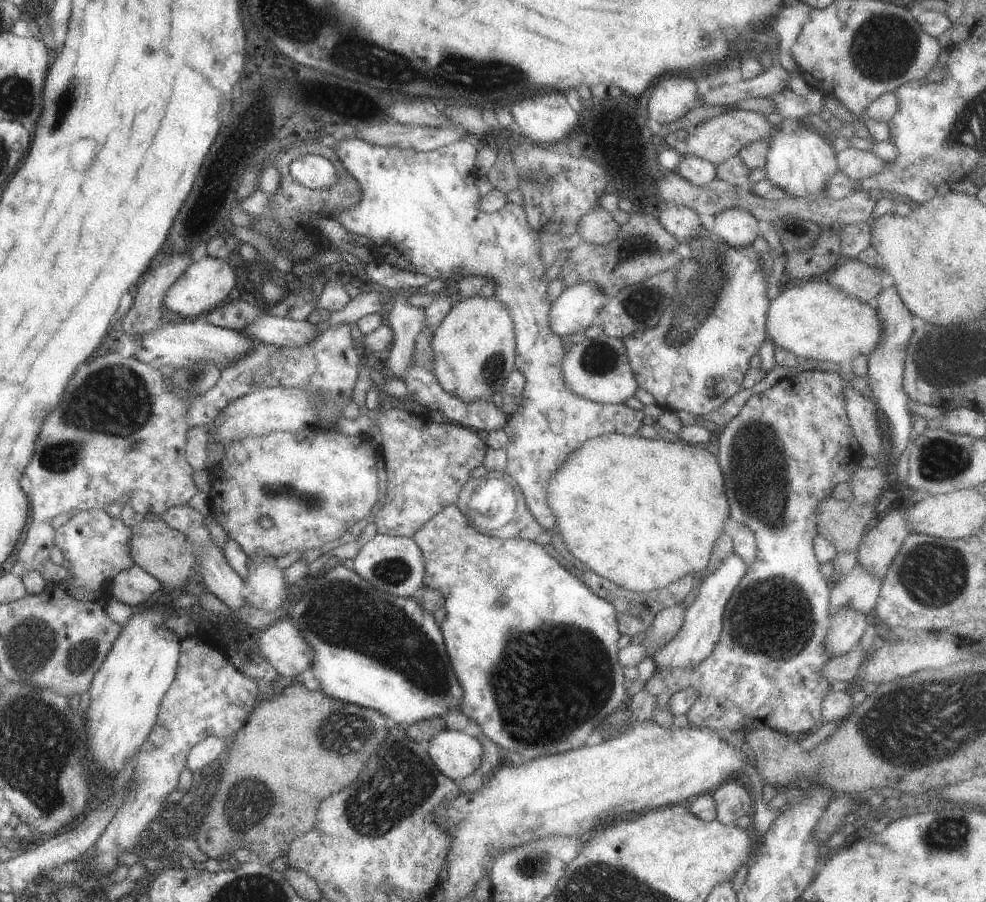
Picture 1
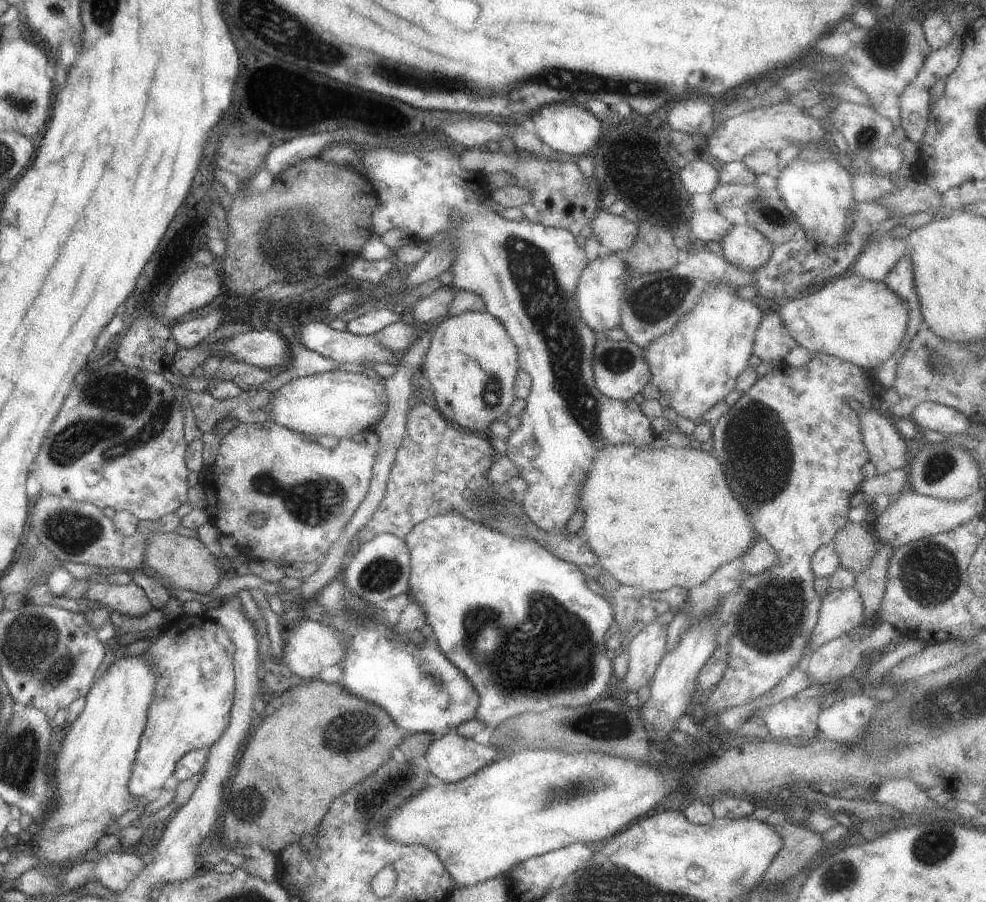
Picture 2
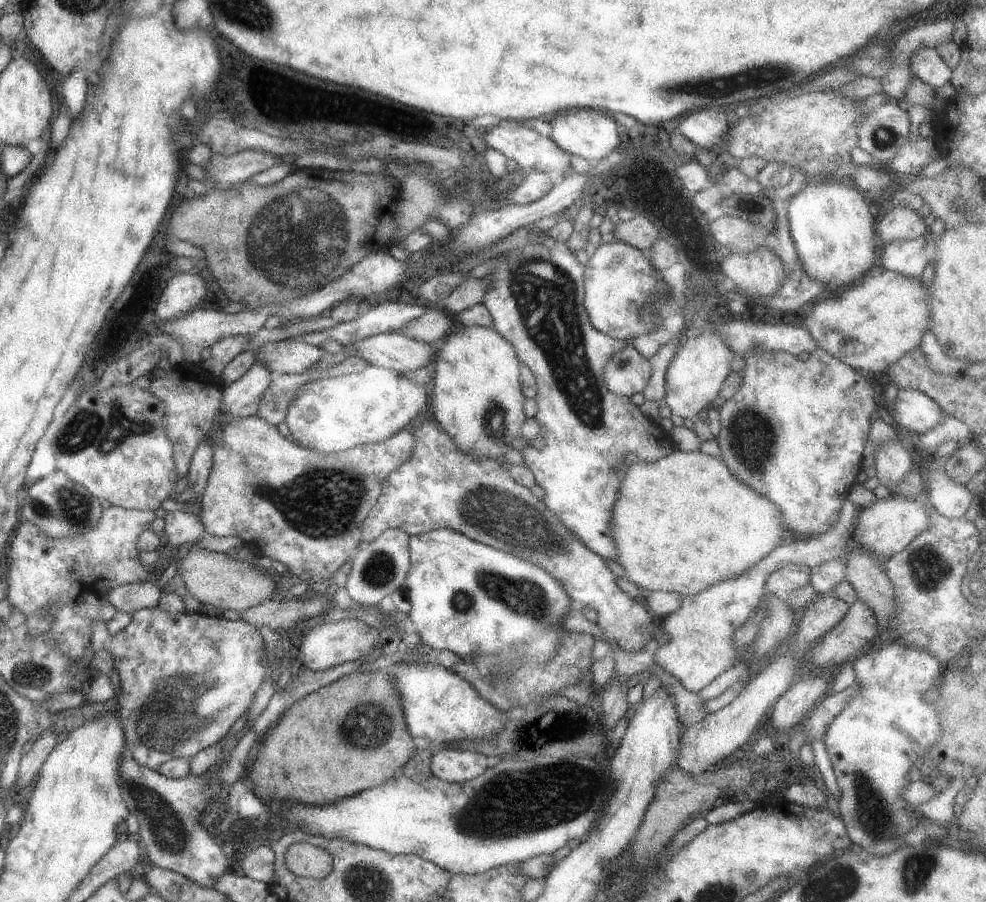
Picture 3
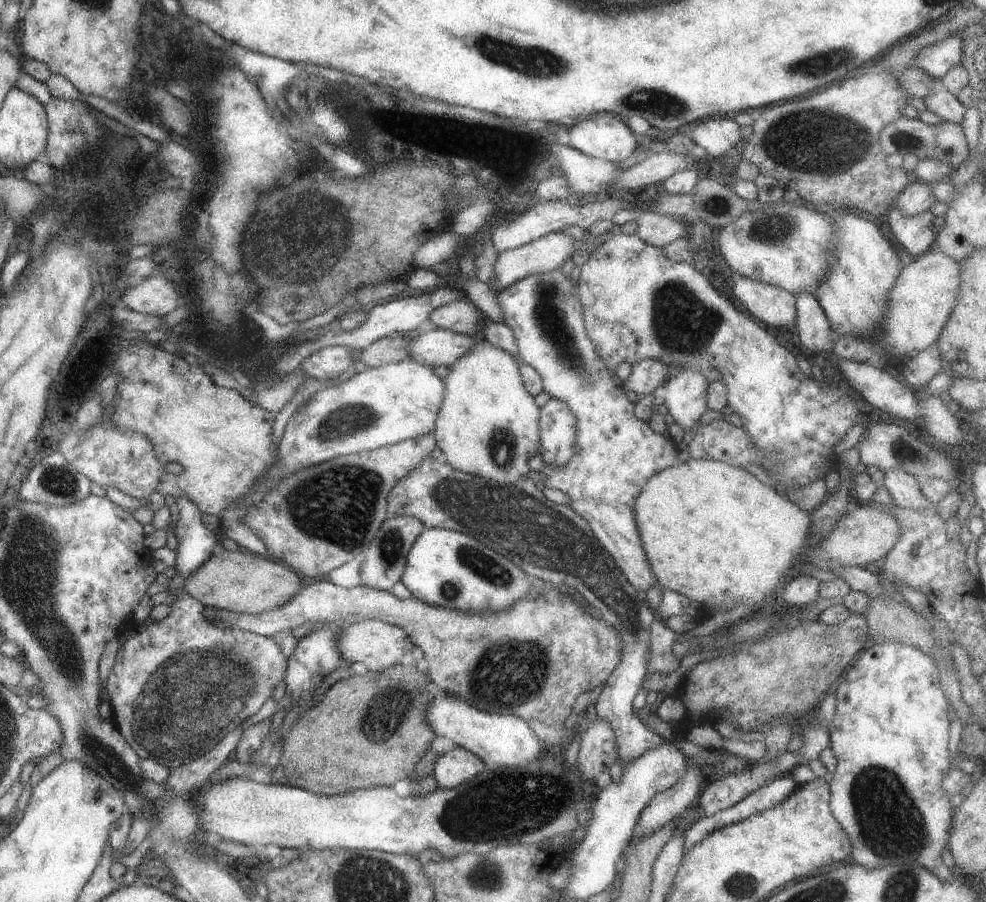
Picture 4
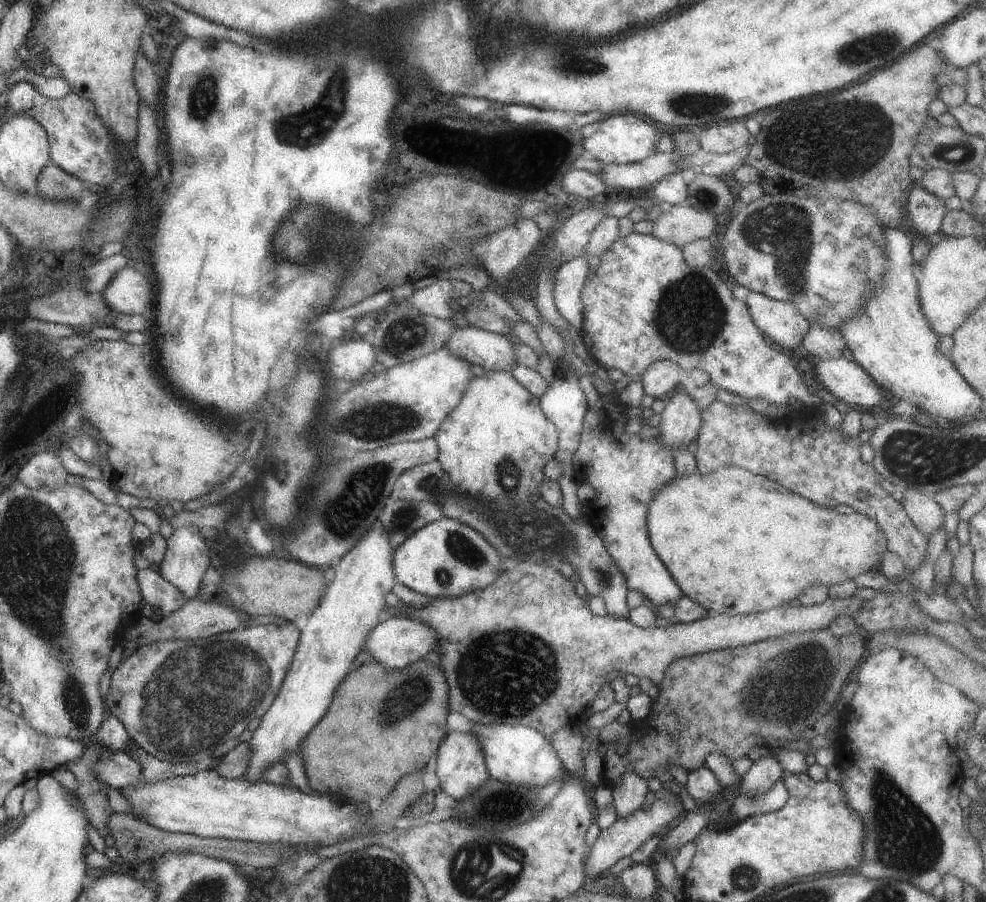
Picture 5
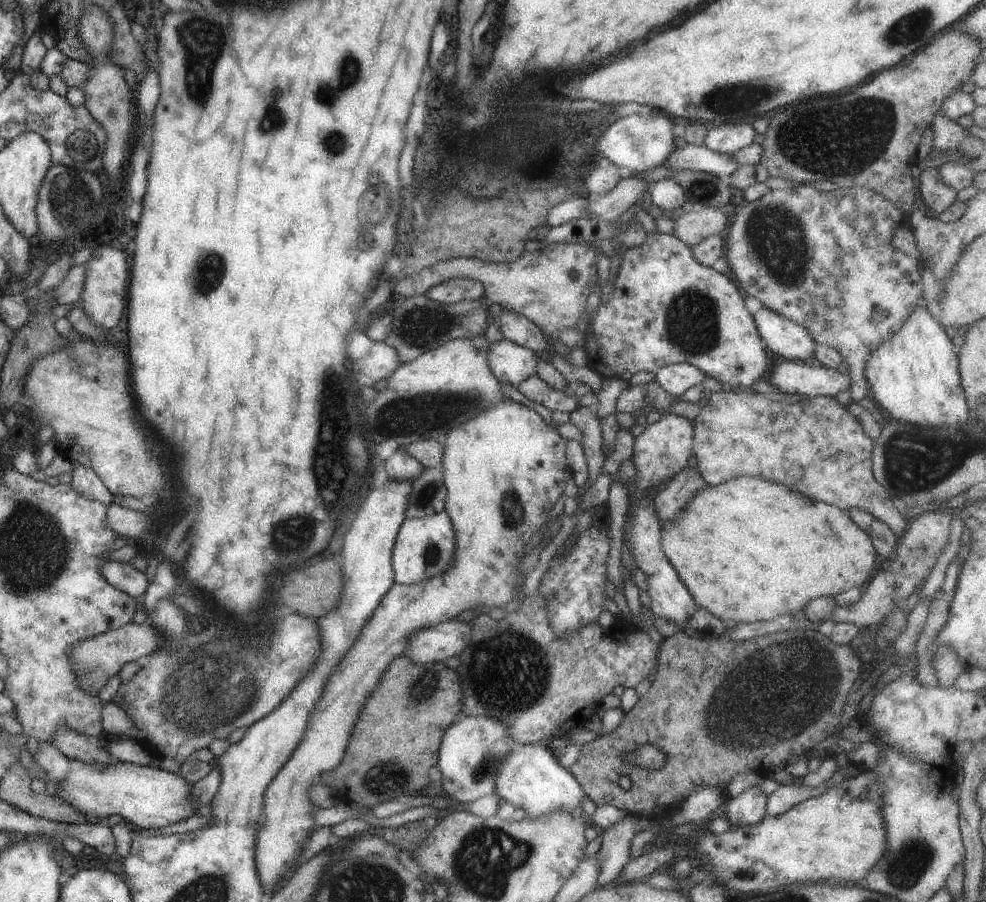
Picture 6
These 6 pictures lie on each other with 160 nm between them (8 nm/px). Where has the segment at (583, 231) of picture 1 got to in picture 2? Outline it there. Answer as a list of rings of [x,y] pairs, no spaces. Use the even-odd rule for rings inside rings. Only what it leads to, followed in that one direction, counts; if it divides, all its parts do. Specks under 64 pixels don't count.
[[[597,207],[590,222],[595,238],[605,252],[626,251],[636,241],[637,222],[628,221],[622,215],[612,215]]]

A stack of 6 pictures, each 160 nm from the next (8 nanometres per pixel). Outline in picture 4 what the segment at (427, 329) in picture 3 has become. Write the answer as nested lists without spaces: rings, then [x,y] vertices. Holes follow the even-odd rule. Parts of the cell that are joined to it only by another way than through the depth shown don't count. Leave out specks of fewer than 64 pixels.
[[[467,298],[435,308],[427,316],[427,320],[436,329],[451,330],[455,334],[467,335],[477,333],[480,320],[483,318],[485,315]]]

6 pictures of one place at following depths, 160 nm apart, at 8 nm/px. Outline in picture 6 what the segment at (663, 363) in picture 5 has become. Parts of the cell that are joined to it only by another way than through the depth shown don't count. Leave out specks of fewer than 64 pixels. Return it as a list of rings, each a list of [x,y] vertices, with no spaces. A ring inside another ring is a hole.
[[[673,363],[658,368],[653,373],[653,382],[657,383],[667,394],[680,398],[691,386],[697,386],[705,375],[687,363]]]

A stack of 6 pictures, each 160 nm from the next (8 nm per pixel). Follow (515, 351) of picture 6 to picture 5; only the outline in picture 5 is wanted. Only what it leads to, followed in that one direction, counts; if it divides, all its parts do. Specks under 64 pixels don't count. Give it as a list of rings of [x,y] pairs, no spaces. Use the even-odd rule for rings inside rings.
[[[475,327],[459,328],[450,334],[444,346],[458,359],[477,364],[487,371],[507,371],[518,364],[512,338]]]

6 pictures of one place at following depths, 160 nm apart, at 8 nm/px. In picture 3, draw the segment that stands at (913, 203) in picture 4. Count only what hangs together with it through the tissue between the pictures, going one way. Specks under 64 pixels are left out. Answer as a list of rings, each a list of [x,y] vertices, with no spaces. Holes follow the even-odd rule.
[[[891,206],[881,211],[881,218],[874,228],[878,248],[893,239],[907,240],[927,233],[919,210],[906,206]]]

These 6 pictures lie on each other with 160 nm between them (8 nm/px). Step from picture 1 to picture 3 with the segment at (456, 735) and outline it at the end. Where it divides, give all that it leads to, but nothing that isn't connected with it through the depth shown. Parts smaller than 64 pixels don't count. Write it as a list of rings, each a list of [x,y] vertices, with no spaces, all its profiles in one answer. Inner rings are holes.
[[[454,745],[430,753],[431,776],[450,783],[462,783],[480,775],[486,768],[499,762],[497,756],[460,750]]]

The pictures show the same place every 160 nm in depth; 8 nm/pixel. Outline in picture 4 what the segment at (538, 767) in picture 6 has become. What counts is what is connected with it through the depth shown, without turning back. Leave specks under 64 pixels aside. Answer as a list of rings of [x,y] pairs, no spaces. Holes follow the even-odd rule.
[[[433,687],[423,720],[435,736],[447,738],[455,746],[472,752],[483,761],[487,769],[524,767],[535,759],[547,755],[545,744],[537,738],[522,718],[473,708],[473,704],[467,704],[465,700],[449,692],[442,692],[438,687]]]

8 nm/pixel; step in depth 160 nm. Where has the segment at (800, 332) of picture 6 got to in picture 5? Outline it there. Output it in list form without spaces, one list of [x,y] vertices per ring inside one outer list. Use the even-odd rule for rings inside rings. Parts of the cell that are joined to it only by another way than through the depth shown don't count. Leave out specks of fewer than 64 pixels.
[[[736,286],[732,295],[748,308],[748,316],[769,340],[791,354],[797,350],[808,331],[809,323],[789,301],[780,301]]]

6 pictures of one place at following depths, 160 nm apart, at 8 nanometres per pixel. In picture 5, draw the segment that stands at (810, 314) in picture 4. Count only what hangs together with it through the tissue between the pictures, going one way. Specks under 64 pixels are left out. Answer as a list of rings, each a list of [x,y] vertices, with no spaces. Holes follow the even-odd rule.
[[[809,323],[808,331],[800,342],[800,347],[817,356],[819,360],[841,357],[845,345],[843,337],[837,330],[818,327],[815,323]]]

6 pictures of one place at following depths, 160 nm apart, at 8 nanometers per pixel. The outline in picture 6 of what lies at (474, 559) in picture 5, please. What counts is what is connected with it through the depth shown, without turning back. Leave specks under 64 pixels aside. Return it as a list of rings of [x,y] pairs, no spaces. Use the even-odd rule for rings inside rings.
[[[443,510],[432,515],[405,519],[398,528],[391,551],[392,577],[395,583],[412,585],[429,579],[447,568],[454,548],[451,521]]]

